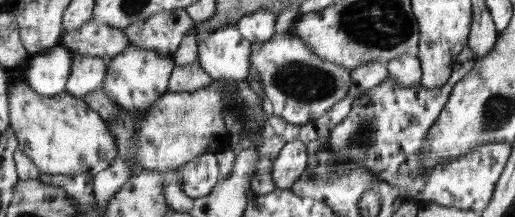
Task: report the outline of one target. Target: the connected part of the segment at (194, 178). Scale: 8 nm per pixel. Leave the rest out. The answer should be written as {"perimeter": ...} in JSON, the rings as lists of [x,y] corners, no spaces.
{"perimeter":[[[205,153],[179,165],[176,170],[182,180],[182,189],[189,198],[207,196],[220,179],[215,153]]]}

